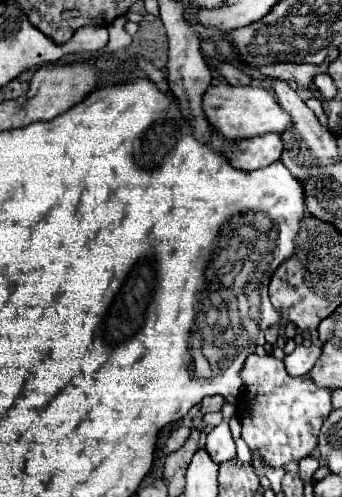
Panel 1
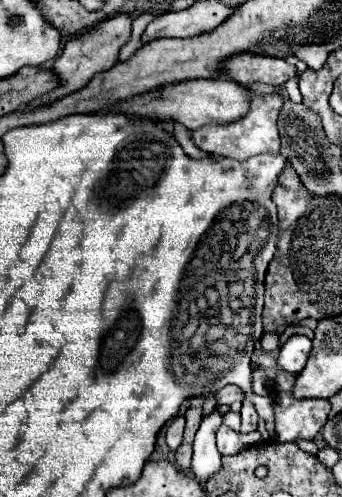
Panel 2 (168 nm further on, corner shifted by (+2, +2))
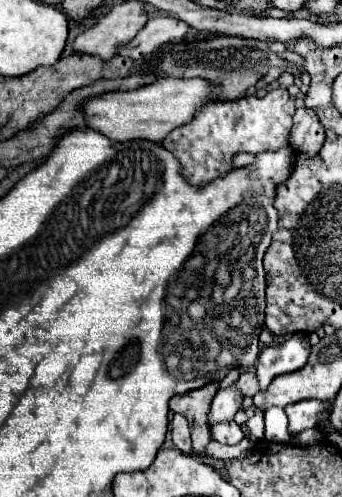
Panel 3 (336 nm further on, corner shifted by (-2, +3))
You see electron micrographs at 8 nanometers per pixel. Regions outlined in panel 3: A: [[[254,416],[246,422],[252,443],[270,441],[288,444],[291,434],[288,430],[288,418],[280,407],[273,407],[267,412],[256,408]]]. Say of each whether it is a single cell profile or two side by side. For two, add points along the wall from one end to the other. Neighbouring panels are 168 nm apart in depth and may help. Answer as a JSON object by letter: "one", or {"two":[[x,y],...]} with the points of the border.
{"A":{"two":[[266,412],[264,415],[265,440]]}}

